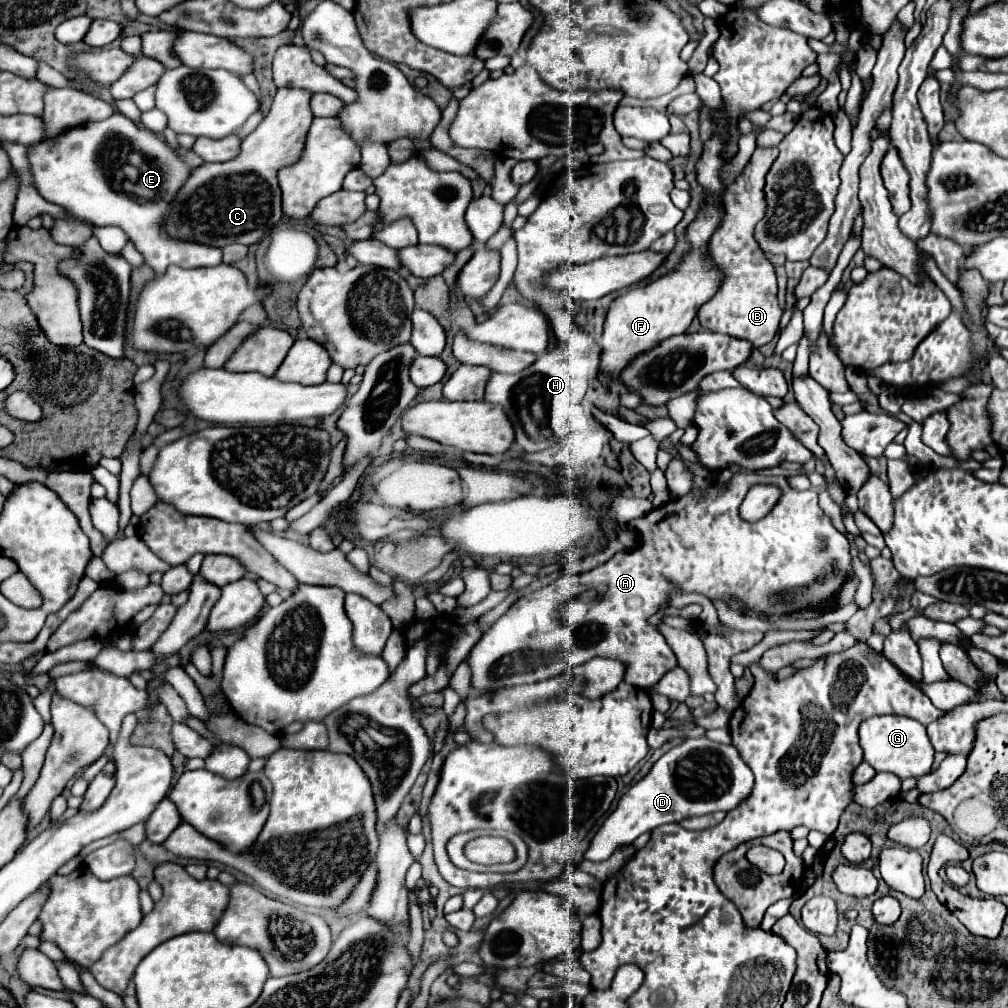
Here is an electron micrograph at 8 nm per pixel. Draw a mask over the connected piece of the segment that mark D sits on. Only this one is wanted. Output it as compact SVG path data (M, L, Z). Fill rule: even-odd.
M707 737L685 739L677 747L669 749L653 765L649 775L645 775L639 783L635 783L621 797L617 809L605 819L603 827L593 837L589 849L585 851L585 859L589 859L589 861L605 861L605 859L609 859L613 855L613 851L619 845L631 845L639 835L649 833L651 829L655 829L659 825L665 825L665 823L679 823L683 819L689 819L689 817L695 817L695 815L707 815L707 813L713 813L713 811L731 811L733 807L737 807L741 803L741 799L745 799L751 793L751 787L753 787L753 773L745 765L745 761L741 759L739 751L733 745L715 743L715 741L711 741Z

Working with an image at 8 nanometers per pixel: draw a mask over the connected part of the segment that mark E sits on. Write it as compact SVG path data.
M123 113L105 121L85 123L55 139L29 147L29 165L35 187L49 203L61 205L71 215L97 227L119 225L145 257L145 263L163 275L169 265L185 269L215 267L221 263L221 249L199 243L173 241L159 235L161 215L189 175L189 167L155 133L137 127Z

